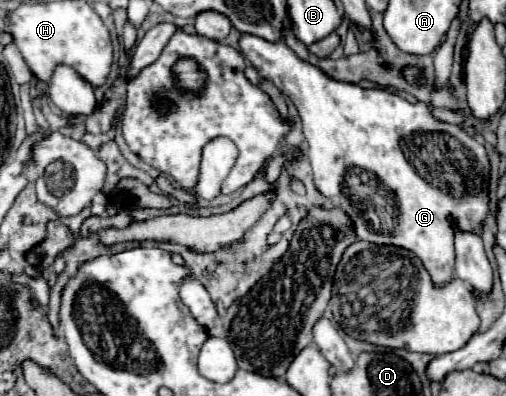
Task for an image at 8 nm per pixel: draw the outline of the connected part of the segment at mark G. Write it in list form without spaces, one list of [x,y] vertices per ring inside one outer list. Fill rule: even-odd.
[[[240,35],[240,53],[244,59],[260,73],[262,79],[272,81],[284,95],[292,99],[306,135],[306,157],[314,171],[316,189],[328,197],[334,207],[340,207],[354,223],[356,237],[376,245],[394,245],[412,251],[422,265],[428,269],[434,287],[444,287],[454,275],[454,227],[460,231],[470,231],[482,235],[484,219],[490,213],[488,205],[488,185],[472,183],[468,185],[468,171],[456,163],[468,159],[470,167],[476,161],[482,167],[482,175],[490,177],[490,161],[484,145],[474,137],[466,135],[458,125],[438,121],[426,103],[408,103],[396,93],[386,89],[360,89],[358,85],[340,83],[326,77],[318,67],[300,61],[286,43],[270,43],[262,37]]]

